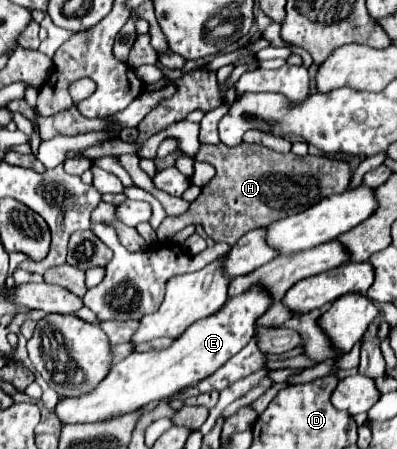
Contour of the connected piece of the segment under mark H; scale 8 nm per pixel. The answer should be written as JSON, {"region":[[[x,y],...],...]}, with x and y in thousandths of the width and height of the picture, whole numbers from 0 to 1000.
{"region":[[[607,318],[597,327],[547,323],[506,323],[491,359],[516,359],[542,372],[542,394],[506,421],[506,434],[486,448],[471,474],[451,483],[416,483],[416,492],[395,510],[401,537],[431,532],[466,501],[511,501],[521,528],[537,537],[557,537],[572,546],[597,541],[622,514],[673,506],[688,488],[708,488],[718,479],[758,474],[809,443],[864,430],[879,416],[879,367],[844,363],[824,350],[748,350],[738,341],[708,345],[662,323]]]}

